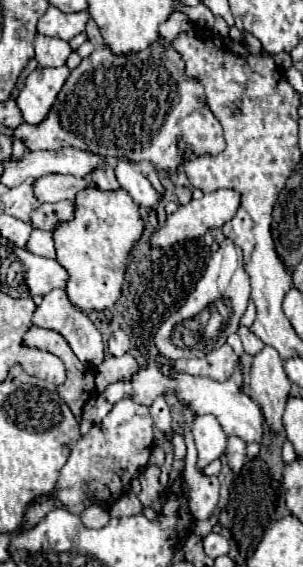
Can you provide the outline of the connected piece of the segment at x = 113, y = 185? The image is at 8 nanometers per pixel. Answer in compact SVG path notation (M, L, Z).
M105 163L105 167L101 167L101 171L93 171L93 175L89 175L95 183L97 183L97 187L99 189L103 189L103 191L117 191L121 185L119 185L119 181L117 181L117 177L115 177L115 171L113 171L113 167L111 165L107 165Z

